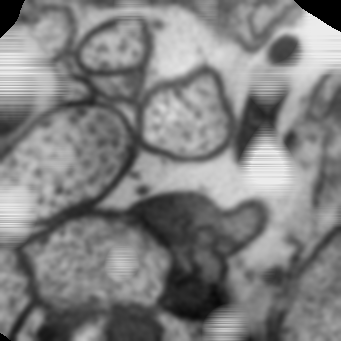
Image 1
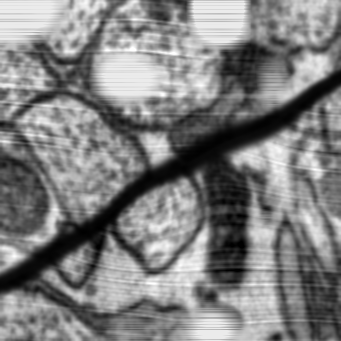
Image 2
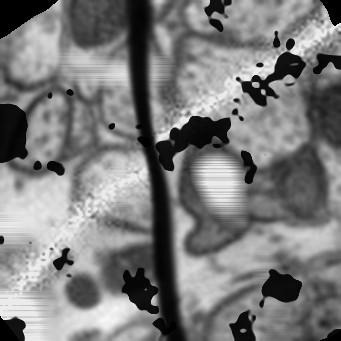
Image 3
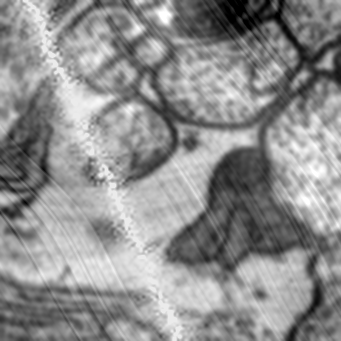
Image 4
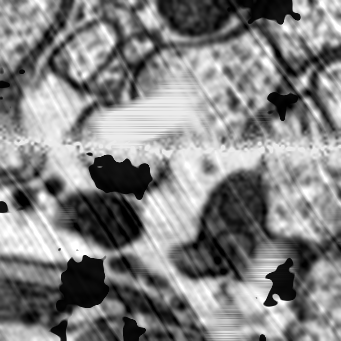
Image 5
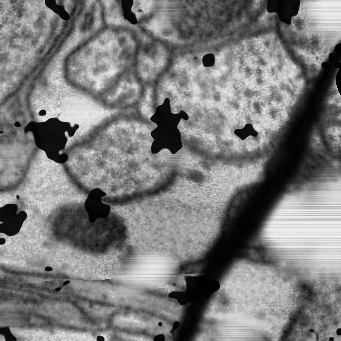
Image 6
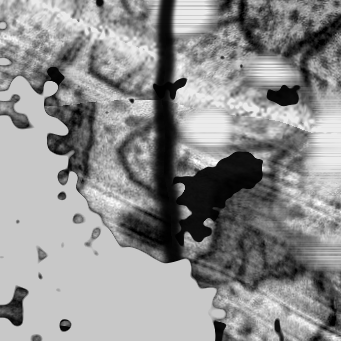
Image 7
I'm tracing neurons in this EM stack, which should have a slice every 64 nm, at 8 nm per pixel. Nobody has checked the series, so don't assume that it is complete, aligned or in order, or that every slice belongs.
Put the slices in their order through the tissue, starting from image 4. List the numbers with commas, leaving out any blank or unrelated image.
4, 7, 6, 5, 2, 1, 3

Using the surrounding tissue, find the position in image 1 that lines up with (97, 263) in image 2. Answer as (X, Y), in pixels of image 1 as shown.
(148, 51)

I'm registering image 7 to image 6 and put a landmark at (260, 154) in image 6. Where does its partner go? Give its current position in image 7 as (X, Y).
(258, 147)

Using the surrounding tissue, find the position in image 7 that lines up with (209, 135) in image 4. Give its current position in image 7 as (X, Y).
(202, 158)

